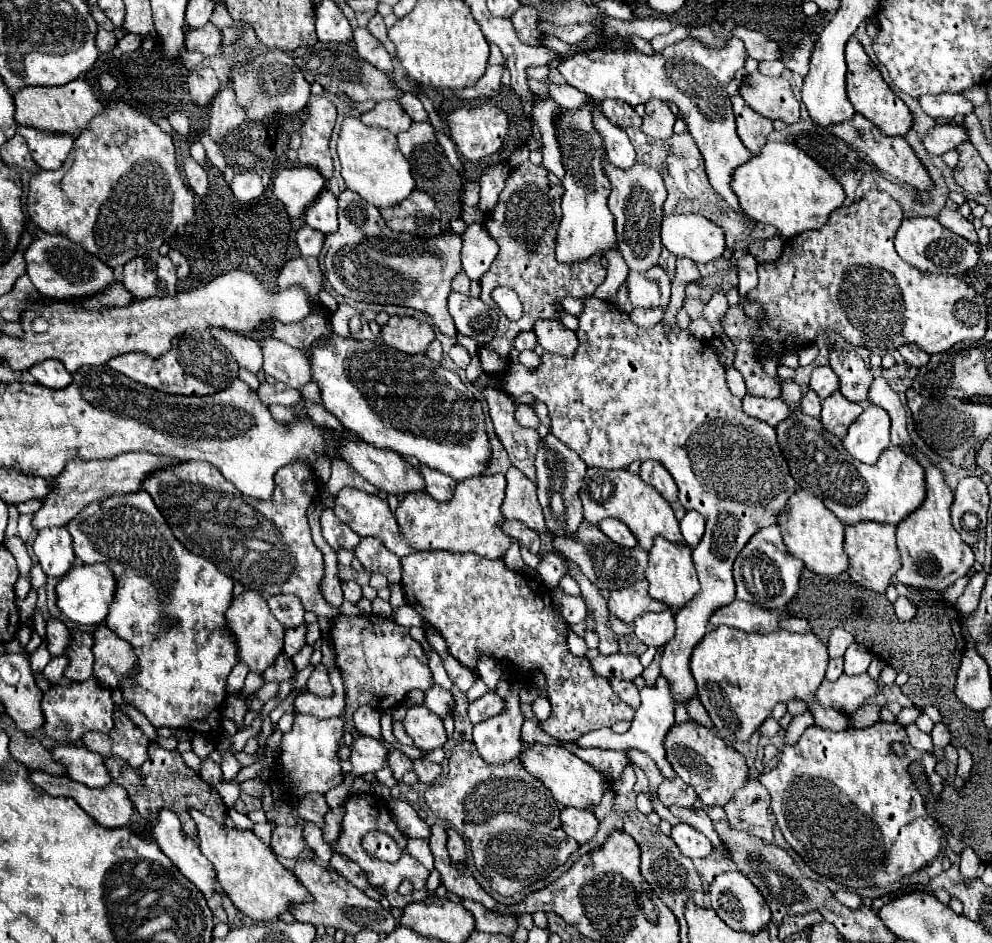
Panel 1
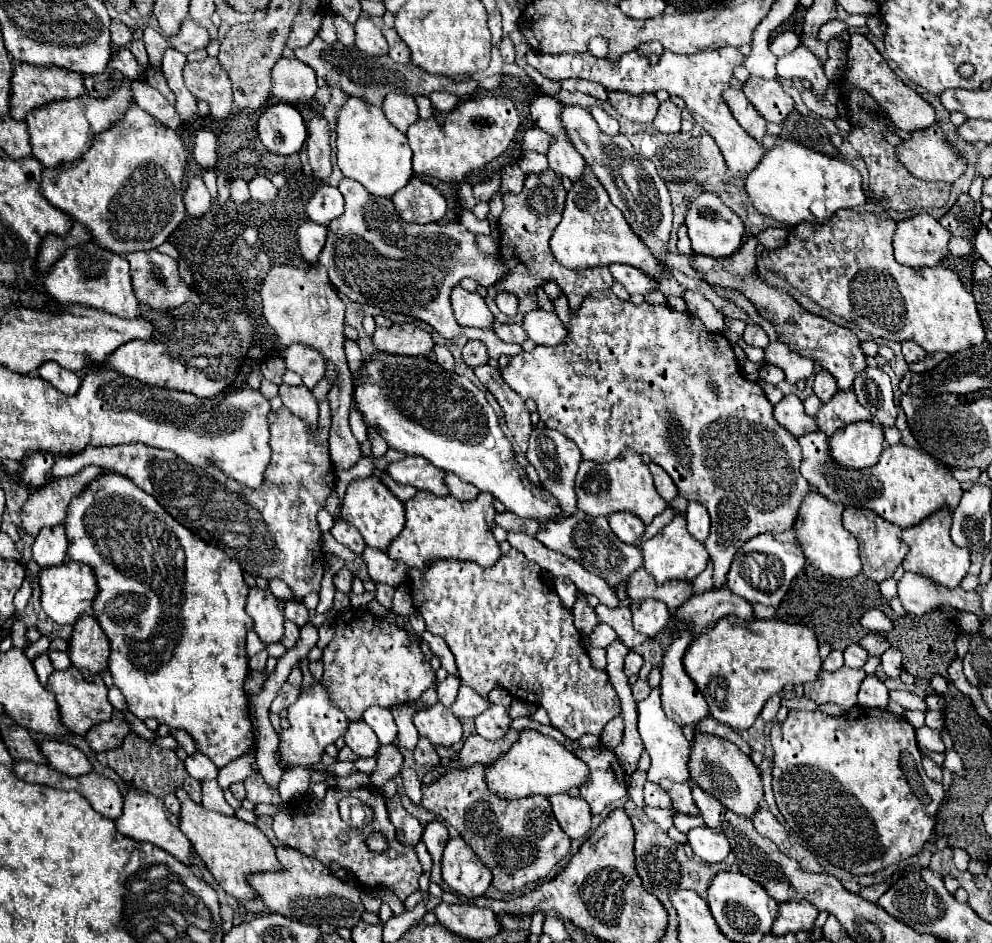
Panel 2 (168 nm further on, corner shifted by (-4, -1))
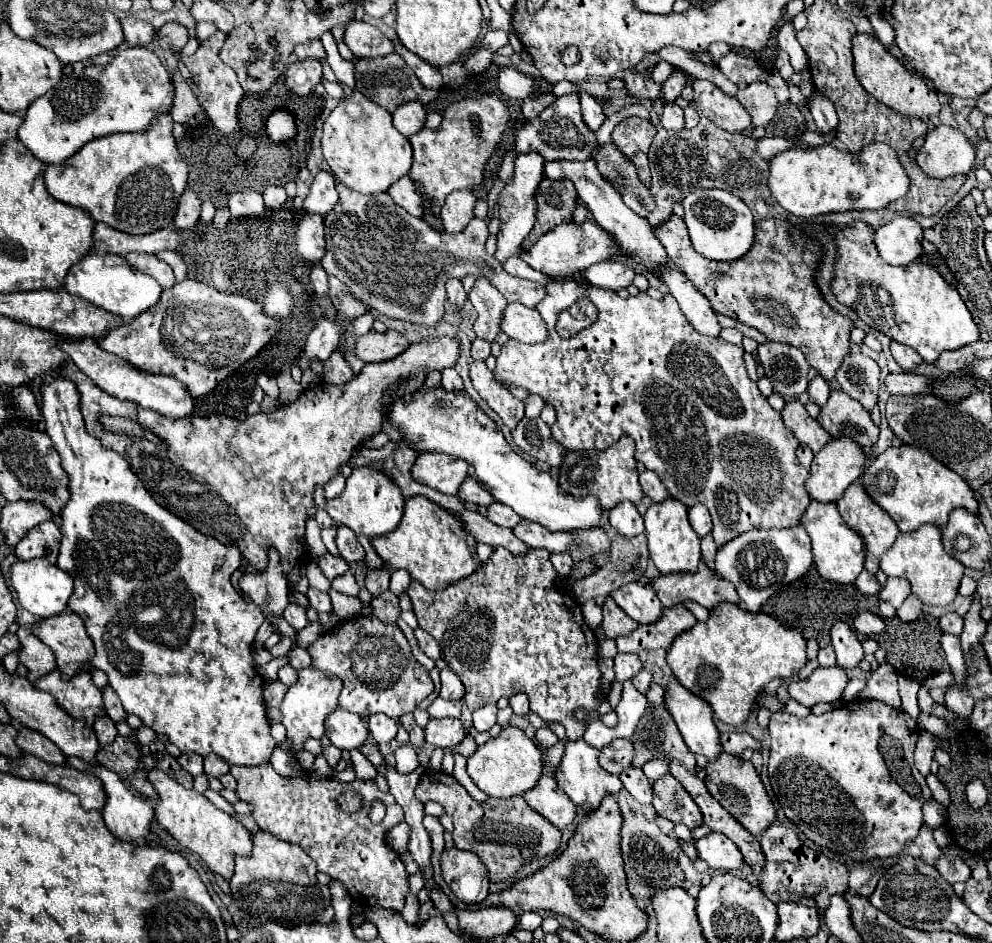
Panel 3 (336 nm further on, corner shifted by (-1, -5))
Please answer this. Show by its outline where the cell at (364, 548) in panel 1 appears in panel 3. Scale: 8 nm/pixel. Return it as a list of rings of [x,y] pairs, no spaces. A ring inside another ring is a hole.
[[[375,568],[375,570],[367,570],[365,576],[365,586],[367,590],[377,596],[381,592],[385,592],[389,588],[389,578],[391,578],[391,570],[389,568]]]

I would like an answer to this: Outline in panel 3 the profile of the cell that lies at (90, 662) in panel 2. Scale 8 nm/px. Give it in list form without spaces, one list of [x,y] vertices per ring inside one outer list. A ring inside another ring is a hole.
[[[63,612],[63,616],[43,620],[33,628],[33,634],[55,652],[57,668],[65,680],[77,676],[95,656],[93,640],[87,636],[85,624],[75,612]]]

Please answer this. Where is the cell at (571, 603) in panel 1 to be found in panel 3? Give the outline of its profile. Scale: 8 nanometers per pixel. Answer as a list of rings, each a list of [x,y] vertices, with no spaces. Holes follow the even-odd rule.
[[[551,554],[551,562],[559,574],[559,578],[567,578],[573,568],[573,560],[567,554]]]

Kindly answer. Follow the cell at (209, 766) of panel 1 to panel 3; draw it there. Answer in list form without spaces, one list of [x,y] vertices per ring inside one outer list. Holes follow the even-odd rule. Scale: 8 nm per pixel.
[[[181,754],[179,764],[183,770],[187,770],[191,776],[203,774],[203,756],[199,754]]]

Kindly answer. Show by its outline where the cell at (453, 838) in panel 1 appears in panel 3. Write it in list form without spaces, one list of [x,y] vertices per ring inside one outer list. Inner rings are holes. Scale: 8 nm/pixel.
[[[445,848],[441,856],[441,874],[463,904],[479,904],[489,894],[487,868],[473,852]]]

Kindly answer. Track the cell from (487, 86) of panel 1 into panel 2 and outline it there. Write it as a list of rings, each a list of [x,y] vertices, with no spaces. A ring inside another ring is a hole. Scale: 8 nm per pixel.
[[[316,36],[306,48],[296,48],[294,56],[300,62],[308,64],[316,72],[316,76],[324,78],[330,86],[344,90],[348,96],[358,96],[372,106],[382,106],[384,96],[388,92],[398,92],[398,94],[408,94],[408,96],[416,96],[416,94],[430,96],[436,90],[444,90],[444,92],[456,92],[458,96],[468,96],[478,90],[478,84],[474,80],[456,82],[448,76],[434,76],[410,64],[396,64],[390,56],[366,56],[358,52],[356,48],[346,48],[338,42],[326,44],[320,36]]]

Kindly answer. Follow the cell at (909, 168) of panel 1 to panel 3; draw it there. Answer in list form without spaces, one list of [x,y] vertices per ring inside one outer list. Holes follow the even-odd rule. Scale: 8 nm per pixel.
[[[937,126],[925,136],[925,146],[917,152],[915,162],[931,178],[949,178],[967,174],[973,168],[975,150],[971,142],[949,126]]]

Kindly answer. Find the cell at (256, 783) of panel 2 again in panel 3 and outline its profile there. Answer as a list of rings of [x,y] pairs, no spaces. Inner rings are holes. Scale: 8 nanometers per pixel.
[[[269,762],[257,766],[231,766],[231,774],[239,782],[239,798],[253,804],[251,816],[259,828],[271,832],[279,840],[301,846],[317,862],[319,872],[325,872],[331,878],[343,882],[359,906],[383,906],[397,912],[403,910],[405,898],[409,894],[409,874],[399,854],[393,852],[385,842],[385,832],[403,822],[403,808],[399,808],[391,794],[383,794],[375,782],[363,780],[343,784],[333,778],[317,780],[311,774],[287,780],[281,778]],[[347,792],[361,794],[363,802],[357,812],[345,812],[339,806],[337,798]],[[375,798],[383,800],[387,808],[381,824],[371,824],[367,820],[369,804]]]

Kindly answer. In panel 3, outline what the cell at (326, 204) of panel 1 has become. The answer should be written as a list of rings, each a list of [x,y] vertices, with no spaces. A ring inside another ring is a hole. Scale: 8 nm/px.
[[[319,172],[315,176],[315,182],[311,184],[311,192],[303,202],[303,212],[307,214],[329,214],[335,204],[339,202],[337,190],[335,190],[335,176],[329,172]]]

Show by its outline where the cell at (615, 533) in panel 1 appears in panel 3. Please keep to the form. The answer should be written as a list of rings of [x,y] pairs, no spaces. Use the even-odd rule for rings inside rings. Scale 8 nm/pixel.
[[[623,502],[623,504],[615,506],[609,512],[609,522],[619,534],[629,536],[629,538],[645,532],[643,518],[641,518],[641,514],[637,512],[637,508],[631,502]]]

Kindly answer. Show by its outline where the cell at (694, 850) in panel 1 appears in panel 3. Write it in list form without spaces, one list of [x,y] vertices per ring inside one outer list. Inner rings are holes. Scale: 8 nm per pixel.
[[[711,832],[709,836],[703,836],[701,840],[697,840],[695,846],[697,846],[699,858],[705,860],[713,870],[731,872],[745,864],[739,848],[725,834]]]

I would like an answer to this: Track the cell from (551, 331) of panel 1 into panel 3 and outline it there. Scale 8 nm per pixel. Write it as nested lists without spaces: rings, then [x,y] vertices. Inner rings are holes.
[[[509,304],[501,322],[501,330],[519,342],[537,344],[547,340],[545,320],[539,316],[537,310],[527,308],[523,304]]]

